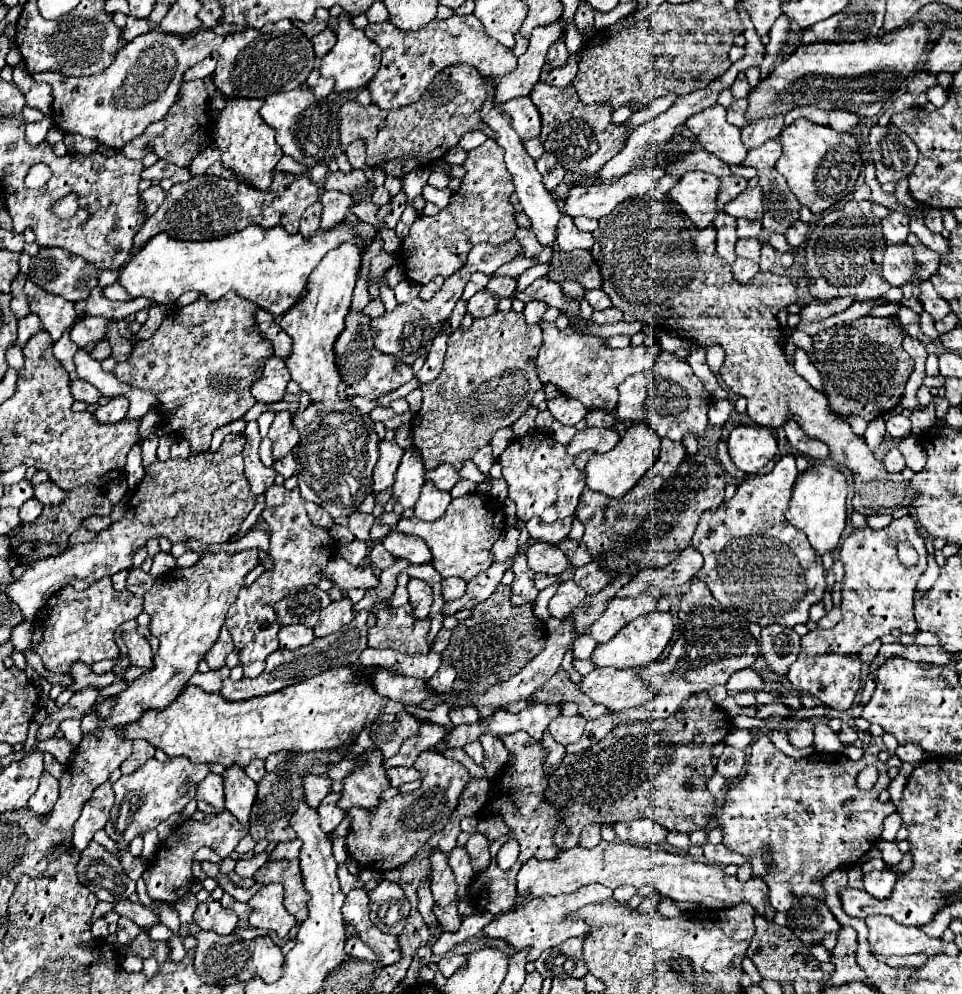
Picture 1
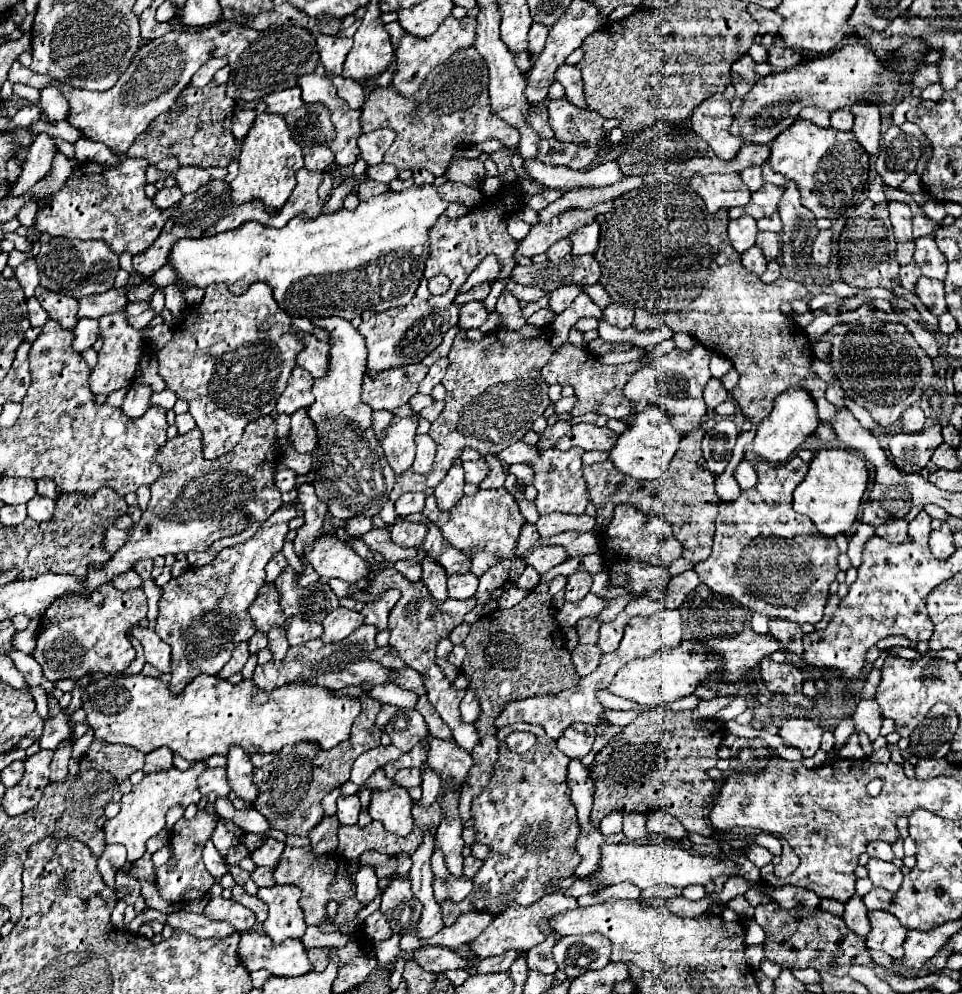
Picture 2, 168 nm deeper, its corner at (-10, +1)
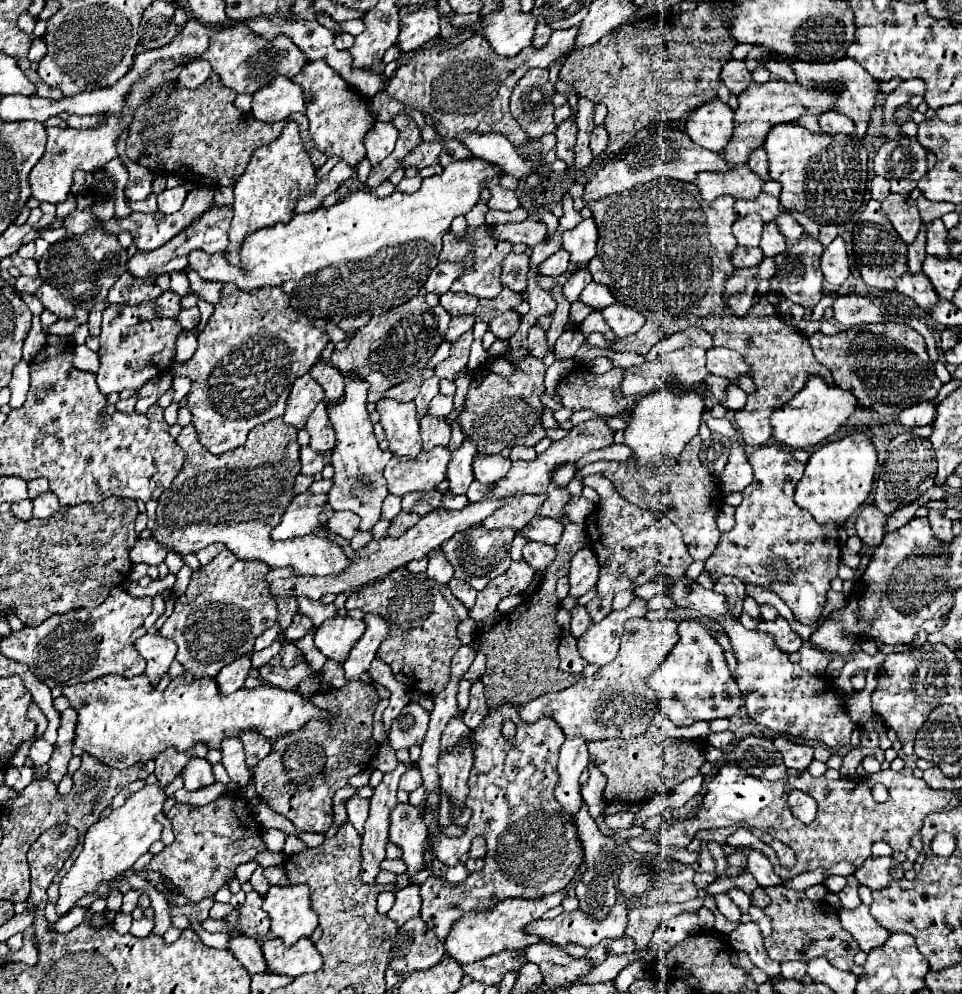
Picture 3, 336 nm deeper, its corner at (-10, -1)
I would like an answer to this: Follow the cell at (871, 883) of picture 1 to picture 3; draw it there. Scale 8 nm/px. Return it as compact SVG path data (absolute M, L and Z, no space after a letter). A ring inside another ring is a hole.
M869 857L861 867L857 867L855 877L869 889L883 889L893 879L903 877L903 865L893 857Z

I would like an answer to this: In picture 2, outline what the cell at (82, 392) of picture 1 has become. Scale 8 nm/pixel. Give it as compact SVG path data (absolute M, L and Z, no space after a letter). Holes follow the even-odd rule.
M117 311L111 315L105 315L99 319L101 325L101 337L103 337L103 347L99 351L99 363L97 367L91 371L89 377L89 387L93 393L101 393L101 395L109 395L117 389L129 387L135 375L135 369L139 365L141 355L145 353L143 349L147 349L145 339L141 337L139 329L133 329L127 321L125 321L125 313Z

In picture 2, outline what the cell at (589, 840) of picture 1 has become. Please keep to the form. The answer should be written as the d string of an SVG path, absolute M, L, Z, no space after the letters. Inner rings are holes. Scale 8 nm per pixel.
M609 813L603 821L601 821L601 825L599 825L599 831L603 833L603 835L611 835L611 833L619 833L621 831L621 813Z

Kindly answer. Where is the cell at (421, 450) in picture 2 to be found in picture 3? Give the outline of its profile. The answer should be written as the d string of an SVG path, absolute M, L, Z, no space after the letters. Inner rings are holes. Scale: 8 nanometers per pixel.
M425 415L421 419L421 437L423 437L423 449L433 449L437 445L449 443L451 427L443 417Z

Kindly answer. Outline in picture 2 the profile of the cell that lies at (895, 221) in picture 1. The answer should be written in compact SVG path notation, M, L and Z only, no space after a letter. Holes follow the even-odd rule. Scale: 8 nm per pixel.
M919 213L919 215L913 217L913 237L915 239L923 237L923 235L931 235L935 229L937 229L937 223L935 221L931 223L923 213Z

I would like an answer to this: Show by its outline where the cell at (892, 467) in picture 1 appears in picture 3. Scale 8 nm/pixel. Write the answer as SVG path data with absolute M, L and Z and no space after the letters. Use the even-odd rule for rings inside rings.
M911 433L897 435L889 447L887 447L887 457L877 469L877 481L875 481L875 497L873 505L883 511L885 515L891 515L893 511L913 503L923 495L929 487L935 485L935 473L937 473L937 461L935 461L935 451L929 439L915 437Z

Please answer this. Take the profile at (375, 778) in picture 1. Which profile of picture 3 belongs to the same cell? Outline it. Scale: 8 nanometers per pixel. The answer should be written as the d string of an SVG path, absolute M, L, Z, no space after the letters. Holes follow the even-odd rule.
M399 803L391 813L389 839L401 849L401 859L407 865L409 877L427 869L425 849L427 849L429 829L423 823L421 809L409 803Z

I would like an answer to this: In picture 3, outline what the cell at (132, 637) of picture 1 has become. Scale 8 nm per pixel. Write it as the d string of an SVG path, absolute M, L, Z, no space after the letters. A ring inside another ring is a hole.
M147 633L135 639L135 647L147 661L147 679L151 681L151 685L157 685L159 679L169 671L169 665L173 663L177 653L177 645L171 639L161 637L159 633Z

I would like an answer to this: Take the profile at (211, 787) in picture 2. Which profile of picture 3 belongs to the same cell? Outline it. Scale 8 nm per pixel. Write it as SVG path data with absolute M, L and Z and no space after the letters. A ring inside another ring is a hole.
M191 757L191 761L183 769L183 783L187 791L197 791L207 785L213 785L215 777L211 771L211 763L207 759Z

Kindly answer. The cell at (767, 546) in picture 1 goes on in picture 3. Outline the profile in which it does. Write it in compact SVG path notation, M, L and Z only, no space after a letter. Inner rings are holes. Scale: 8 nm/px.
M765 445L747 459L755 473L753 483L743 491L743 501L735 511L733 531L721 535L715 553L705 561L705 569L713 579L731 575L743 583L775 591L801 623L815 625L841 559L837 525L819 525L795 505L793 493L805 465L787 449Z

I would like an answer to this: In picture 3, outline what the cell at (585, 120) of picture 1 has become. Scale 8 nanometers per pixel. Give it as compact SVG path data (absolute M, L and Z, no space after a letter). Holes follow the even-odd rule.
M569 117L567 121L563 121L557 131L557 157L563 159L567 163L567 167L573 165L575 161L575 153L573 153L573 147L575 147L575 139L577 139L577 125L575 121Z

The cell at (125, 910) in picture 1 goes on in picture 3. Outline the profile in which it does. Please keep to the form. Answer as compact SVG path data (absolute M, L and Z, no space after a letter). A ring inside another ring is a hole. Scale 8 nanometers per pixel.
M231 937L231 953L241 961L241 965L253 973L269 973L267 963L263 961L261 943L251 937Z

